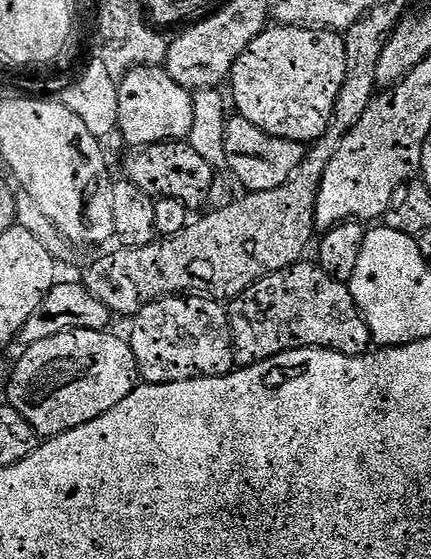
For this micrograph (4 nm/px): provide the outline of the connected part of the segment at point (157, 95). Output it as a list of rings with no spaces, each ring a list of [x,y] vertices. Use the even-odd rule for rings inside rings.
[[[142,65],[124,72],[118,93],[119,135],[138,148],[152,143],[188,140],[193,127],[193,95],[175,82],[161,67]]]

